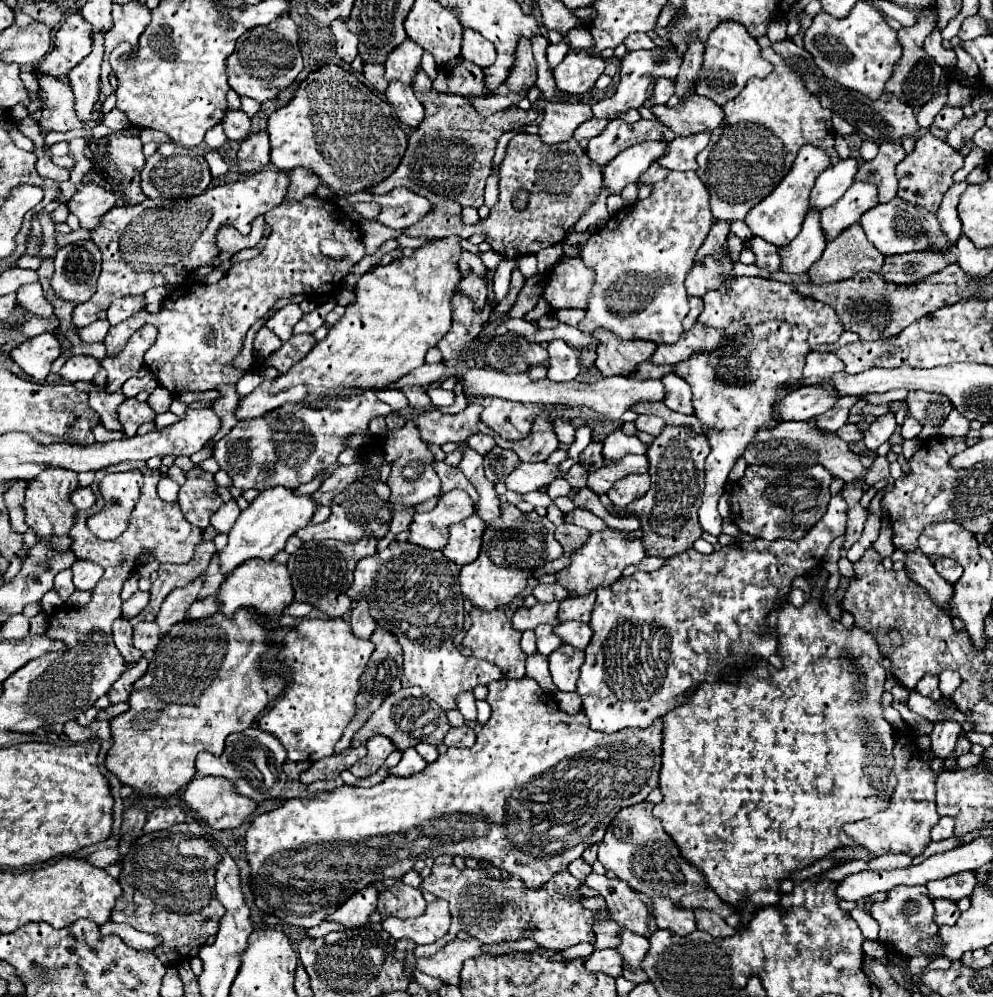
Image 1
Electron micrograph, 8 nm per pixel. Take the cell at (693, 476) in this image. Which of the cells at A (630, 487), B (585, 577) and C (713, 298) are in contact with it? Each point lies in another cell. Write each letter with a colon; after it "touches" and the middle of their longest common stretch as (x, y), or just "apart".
A: touches (638, 497)
B: touches (643, 546)
C: touches (704, 481)

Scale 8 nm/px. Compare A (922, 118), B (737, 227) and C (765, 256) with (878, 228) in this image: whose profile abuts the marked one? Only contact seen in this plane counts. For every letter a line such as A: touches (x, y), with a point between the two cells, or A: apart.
A: apart
B: apart
C: apart

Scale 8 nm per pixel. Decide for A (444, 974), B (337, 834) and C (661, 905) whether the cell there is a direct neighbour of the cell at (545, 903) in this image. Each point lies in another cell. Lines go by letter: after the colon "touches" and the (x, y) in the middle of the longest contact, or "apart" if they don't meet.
A: touches (437, 950)
B: touches (541, 886)
C: apart

